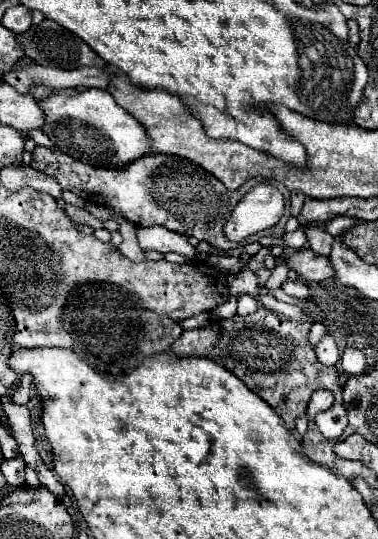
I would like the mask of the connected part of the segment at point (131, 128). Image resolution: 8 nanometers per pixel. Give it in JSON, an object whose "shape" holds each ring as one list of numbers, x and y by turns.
{"shape":[[53,90,51,96,39,100,39,106,45,112,41,130,61,152,85,164,119,168,151,152,149,138,141,124,129,112,121,110,107,90]]}

